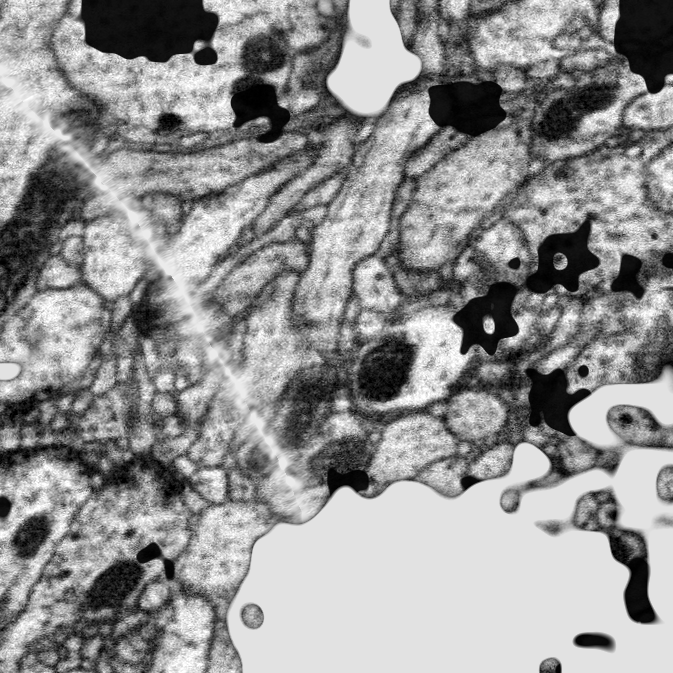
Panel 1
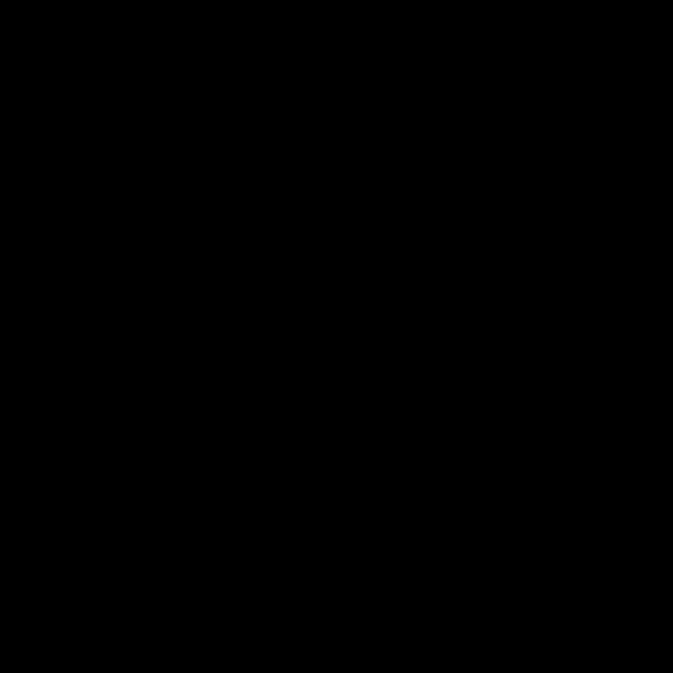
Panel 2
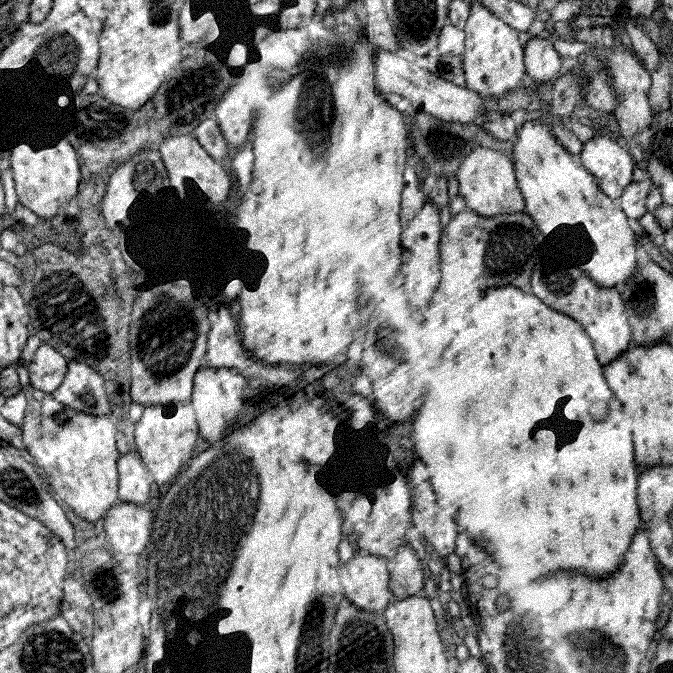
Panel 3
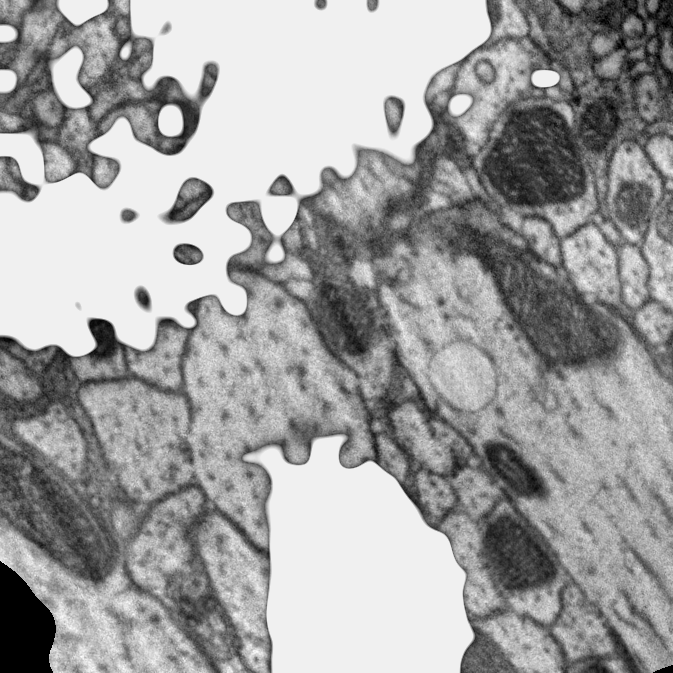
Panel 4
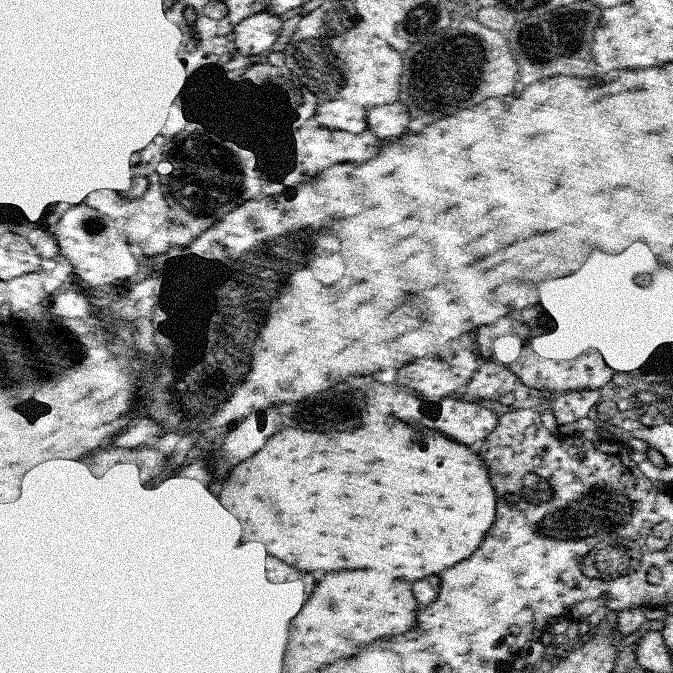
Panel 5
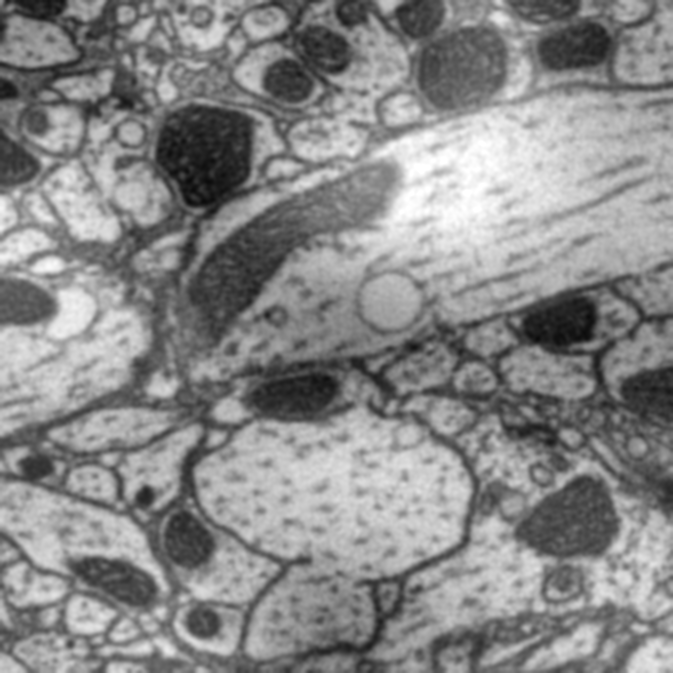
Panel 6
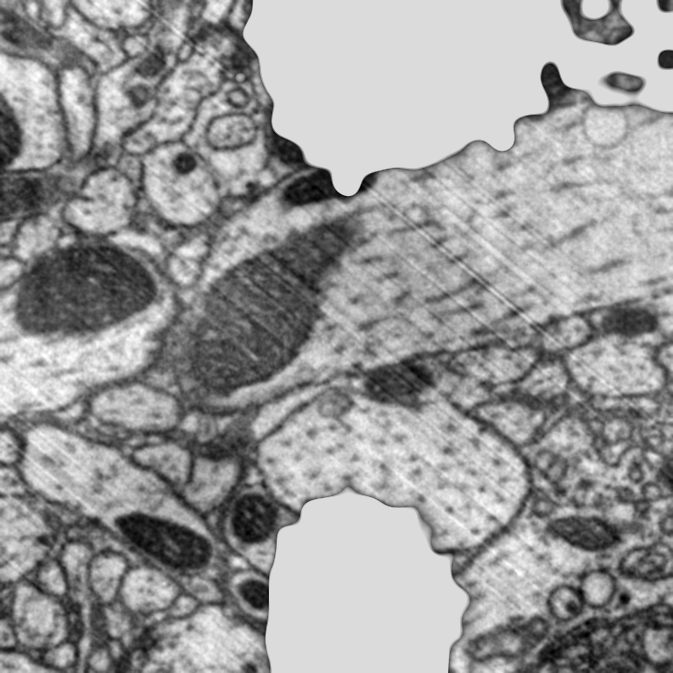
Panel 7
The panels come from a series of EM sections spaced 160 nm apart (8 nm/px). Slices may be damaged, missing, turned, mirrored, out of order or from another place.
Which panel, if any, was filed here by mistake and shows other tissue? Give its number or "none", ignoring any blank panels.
1

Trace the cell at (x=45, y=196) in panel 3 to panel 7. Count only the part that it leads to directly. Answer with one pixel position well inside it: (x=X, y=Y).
(x=111, y=0)

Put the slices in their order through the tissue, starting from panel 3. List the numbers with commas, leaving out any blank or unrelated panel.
3, 4, 6, 5, 7

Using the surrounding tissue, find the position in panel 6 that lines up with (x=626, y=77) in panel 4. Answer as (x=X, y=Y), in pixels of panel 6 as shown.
(x=178, y=37)

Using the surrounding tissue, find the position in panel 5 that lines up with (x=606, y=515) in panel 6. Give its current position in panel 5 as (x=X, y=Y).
(x=650, y=494)

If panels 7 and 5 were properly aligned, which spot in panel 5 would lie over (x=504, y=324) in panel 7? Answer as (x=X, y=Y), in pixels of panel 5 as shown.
(x=428, y=338)

